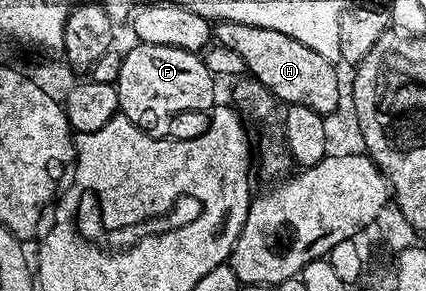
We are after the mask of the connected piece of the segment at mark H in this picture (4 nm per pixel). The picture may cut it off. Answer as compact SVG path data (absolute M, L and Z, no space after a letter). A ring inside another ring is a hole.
M233 21L215 23L213 35L218 43L239 54L247 66L247 75L261 81L280 104L305 105L322 116L337 109L341 88L336 64L321 57L321 53L313 53L309 45L301 45L301 41L285 37L277 29L257 29L257 25L237 25Z

